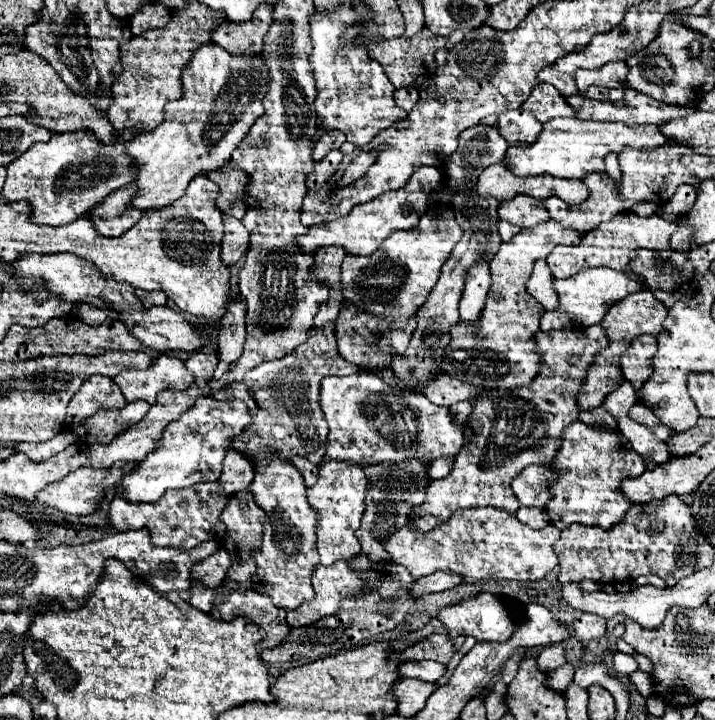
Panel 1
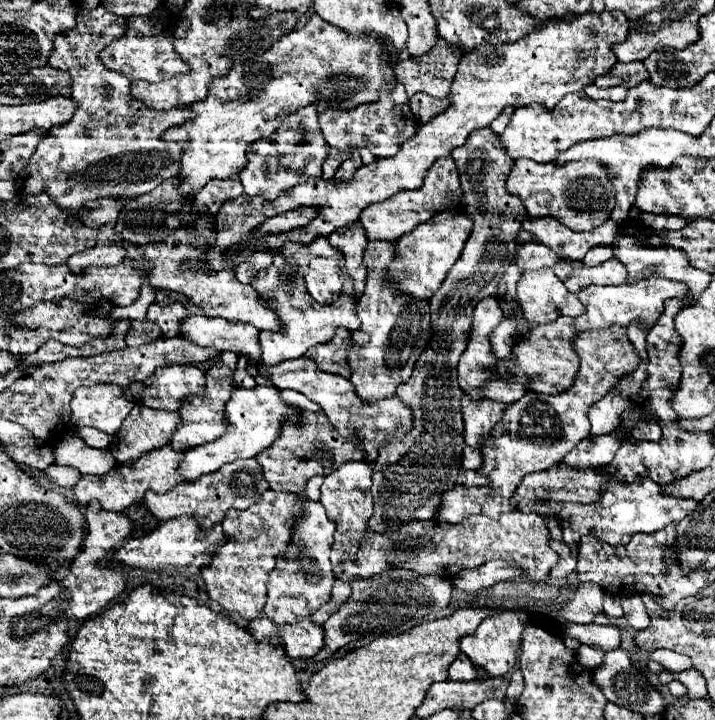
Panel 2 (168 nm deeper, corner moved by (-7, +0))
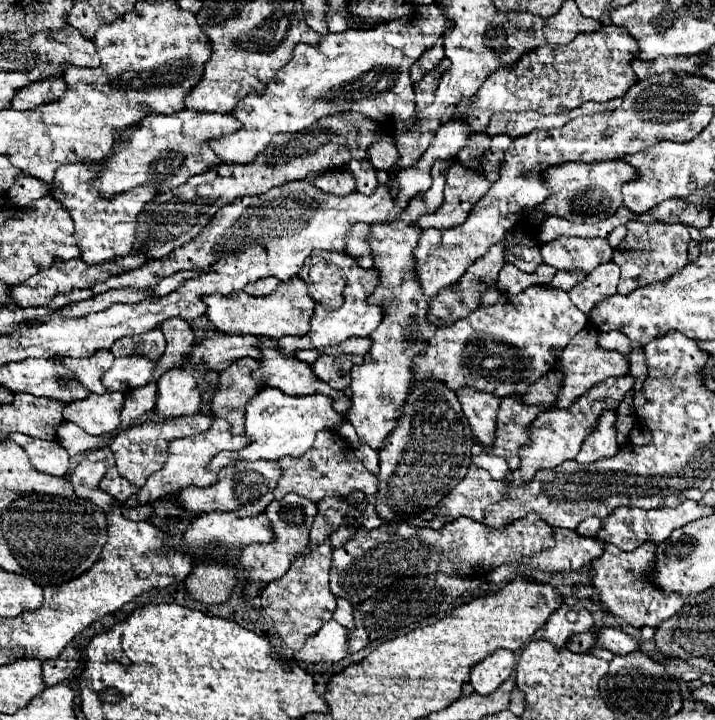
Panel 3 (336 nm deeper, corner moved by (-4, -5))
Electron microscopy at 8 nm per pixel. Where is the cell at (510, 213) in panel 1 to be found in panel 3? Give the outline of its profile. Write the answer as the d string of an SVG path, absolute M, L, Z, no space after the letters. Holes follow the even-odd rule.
M560 236L540 248L546 264L556 270L582 270L590 274L596 266L610 262L612 248L606 238L568 238Z

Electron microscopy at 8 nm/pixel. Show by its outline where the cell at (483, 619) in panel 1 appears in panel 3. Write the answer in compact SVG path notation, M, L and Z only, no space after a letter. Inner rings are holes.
M498 650L472 670L470 684L474 686L474 692L488 696L512 674L514 668L516 668L516 654L510 650Z

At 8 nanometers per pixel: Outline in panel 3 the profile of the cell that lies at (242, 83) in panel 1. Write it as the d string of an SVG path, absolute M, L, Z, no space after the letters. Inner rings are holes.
M436 4L422 8L416 6L416 10L412 10L410 16L402 20L392 20L382 26L374 26L370 30L344 30L340 34L326 34L318 46L306 46L306 44L296 46L290 64L278 72L276 82L270 82L266 94L244 98L232 112L232 116L236 116L242 122L242 130L228 134L226 138L218 138L218 142L210 142L210 146L214 146L214 152L222 158L222 162L246 164L252 162L258 156L258 152L262 152L268 146L272 136L302 132L324 116L334 116L342 112L362 112L374 122L396 126L398 122L408 120L416 108L414 88L410 82L412 64L426 50L430 50L430 46L434 46L436 40L448 28L450 28L450 20Z

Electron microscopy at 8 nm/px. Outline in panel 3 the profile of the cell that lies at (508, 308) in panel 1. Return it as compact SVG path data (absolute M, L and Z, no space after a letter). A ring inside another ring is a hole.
M586 328L582 330L582 334L576 334L572 338L572 342L566 346L566 350L562 350L560 358L558 358L558 368L564 370L564 386L558 394L558 408L568 408L572 406L580 396L584 396L592 386L604 382L606 378L618 378L618 376L626 376L630 370L630 360L626 356L622 356L616 350L604 350L598 346L598 332L594 328Z

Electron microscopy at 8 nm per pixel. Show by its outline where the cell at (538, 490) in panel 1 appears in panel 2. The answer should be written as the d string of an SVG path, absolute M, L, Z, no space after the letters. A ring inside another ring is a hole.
M589 435L569 455L565 455L561 465L573 467L573 469L609 465L613 461L619 445L621 445L621 441L617 435L599 435L599 437Z

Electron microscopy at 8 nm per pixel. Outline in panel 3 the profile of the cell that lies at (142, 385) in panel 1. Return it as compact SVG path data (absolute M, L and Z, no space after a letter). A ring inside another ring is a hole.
M170 370L158 382L158 400L154 412L164 418L190 416L200 410L200 394L196 382L186 370Z

